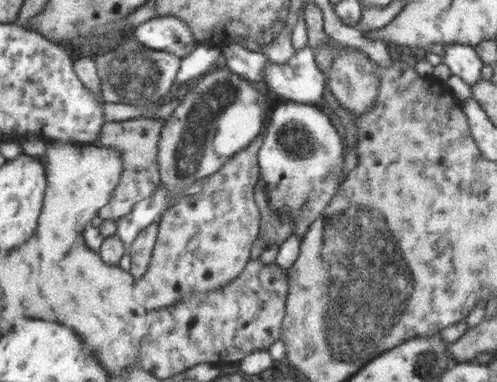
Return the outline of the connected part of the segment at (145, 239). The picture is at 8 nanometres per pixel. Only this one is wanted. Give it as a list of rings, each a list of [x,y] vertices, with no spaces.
[[[159,223],[151,224],[147,229],[140,232],[128,251],[131,257],[130,271],[135,276],[136,280],[147,273],[147,268],[153,259],[158,233]]]

